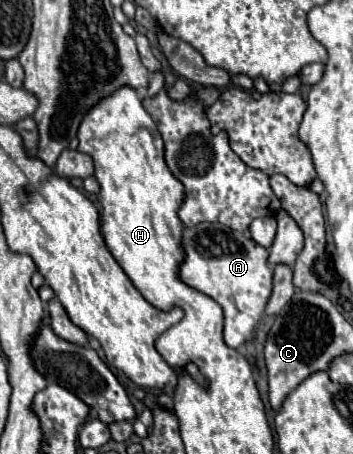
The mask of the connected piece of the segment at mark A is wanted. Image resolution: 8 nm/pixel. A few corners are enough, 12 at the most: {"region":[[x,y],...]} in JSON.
{"region":[[219,223],[185,227],[179,279],[217,301],[225,343],[253,337],[267,249]]}

